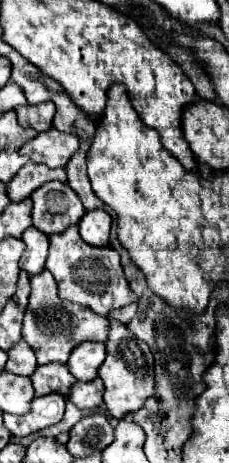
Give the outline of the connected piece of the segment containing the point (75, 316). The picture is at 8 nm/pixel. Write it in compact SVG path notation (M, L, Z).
M43 270L41 274L31 276L31 296L23 320L23 340L33 348L39 364L49 364L49 362L65 364L75 346L79 346L85 340L105 342L107 332L109 332L109 322L105 316L91 312L91 308L65 302L57 296L57 284L51 272Z

